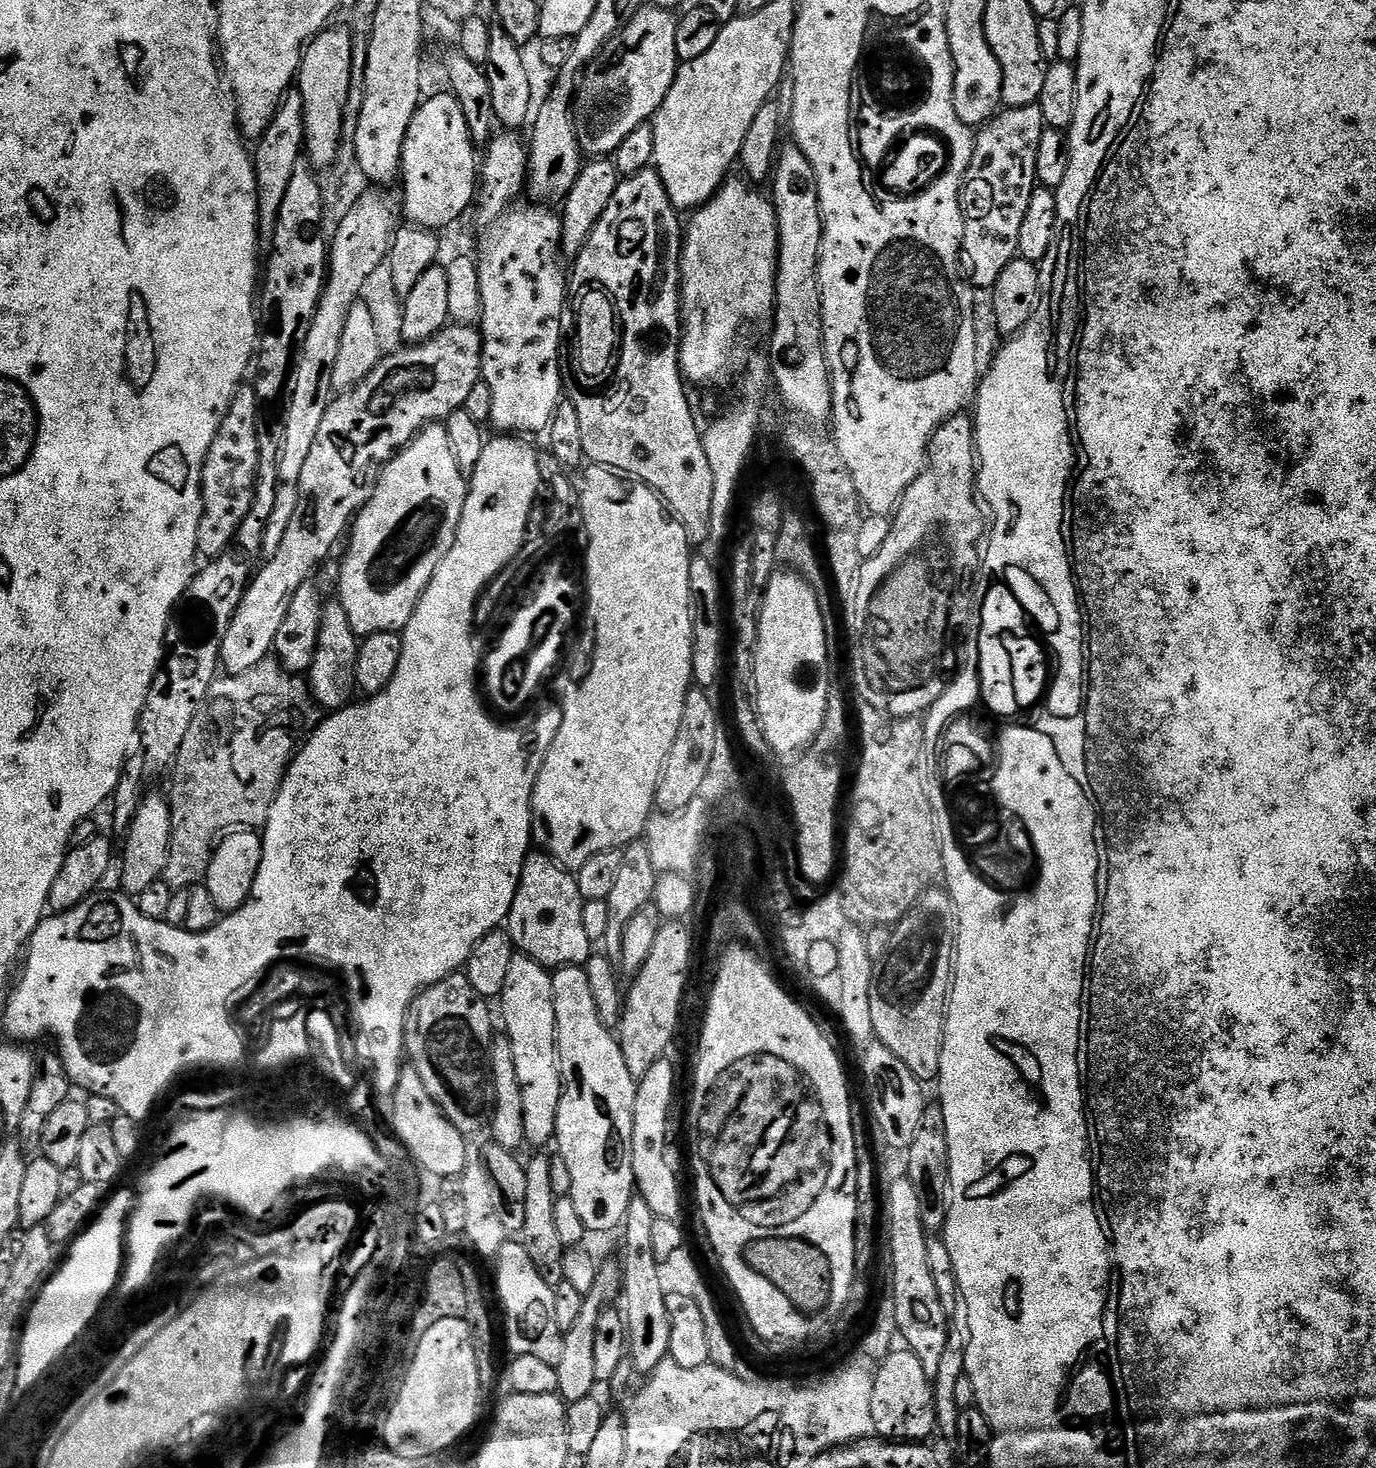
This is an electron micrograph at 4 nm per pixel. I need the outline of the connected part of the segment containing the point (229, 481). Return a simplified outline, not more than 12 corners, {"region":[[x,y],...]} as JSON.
{"region":[[241,386],[206,454],[198,552],[233,547],[252,509],[262,401]]}

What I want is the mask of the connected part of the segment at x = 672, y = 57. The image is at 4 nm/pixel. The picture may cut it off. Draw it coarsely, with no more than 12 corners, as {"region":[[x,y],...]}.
{"region":[[645,6],[582,80],[611,157],[655,117],[676,77],[676,22]]}

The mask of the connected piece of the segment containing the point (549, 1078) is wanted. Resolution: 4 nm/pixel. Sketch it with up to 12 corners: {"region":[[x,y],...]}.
{"region":[[512,959],[498,1004],[524,1138],[553,1143],[560,1095],[549,969]]}

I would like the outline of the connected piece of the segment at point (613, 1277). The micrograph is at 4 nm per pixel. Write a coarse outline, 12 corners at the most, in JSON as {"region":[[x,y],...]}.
{"region":[[601,1263],[555,1365],[559,1395],[591,1396],[594,1330],[619,1297],[622,1268]]}

